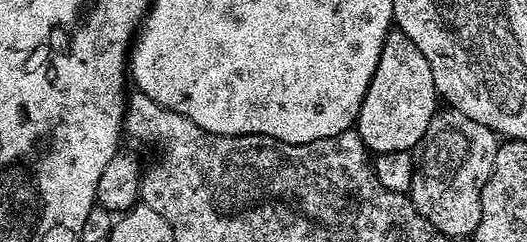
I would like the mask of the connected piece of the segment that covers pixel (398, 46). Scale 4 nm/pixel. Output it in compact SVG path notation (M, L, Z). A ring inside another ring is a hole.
M393 31L388 34L382 47L380 62L366 91L366 99L362 101L360 113L356 117L355 132L359 133L364 145L376 155L393 153L394 151L412 151L423 141L430 127L432 117L438 112L438 94L434 85L434 71L426 61L426 55L418 51L418 47L406 34Z

